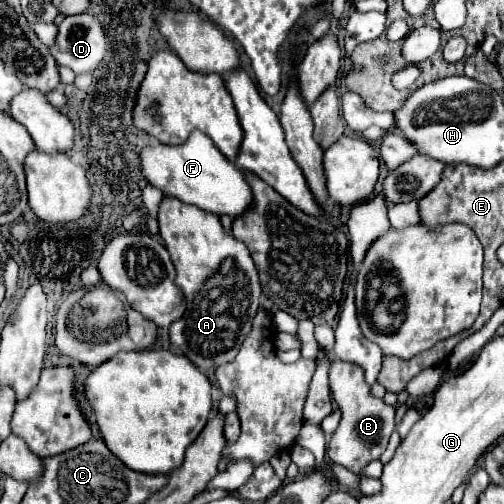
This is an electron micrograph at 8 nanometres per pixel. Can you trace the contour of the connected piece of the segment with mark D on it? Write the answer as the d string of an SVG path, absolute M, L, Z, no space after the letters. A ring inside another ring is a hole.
M79 13L65 17L59 25L57 43L51 55L59 65L69 67L75 75L95 71L105 57L105 31L99 17L93 13Z

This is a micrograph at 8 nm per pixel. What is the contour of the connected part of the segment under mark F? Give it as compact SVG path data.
M193 131L193 135L183 145L157 143L145 147L141 153L141 169L145 179L165 195L197 205L199 209L213 215L229 215L237 219L253 203L253 193L243 171L237 171L237 167L225 159L215 143L209 141L201 131Z

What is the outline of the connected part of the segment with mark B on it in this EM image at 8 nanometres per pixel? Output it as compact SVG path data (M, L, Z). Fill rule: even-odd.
M335 359L329 369L329 385L333 399L341 409L341 423L327 445L327 455L333 463L339 463L353 473L359 473L369 461L379 459L385 451L391 433L395 431L395 407L383 399L371 395L371 387L365 381L363 369L355 363Z

